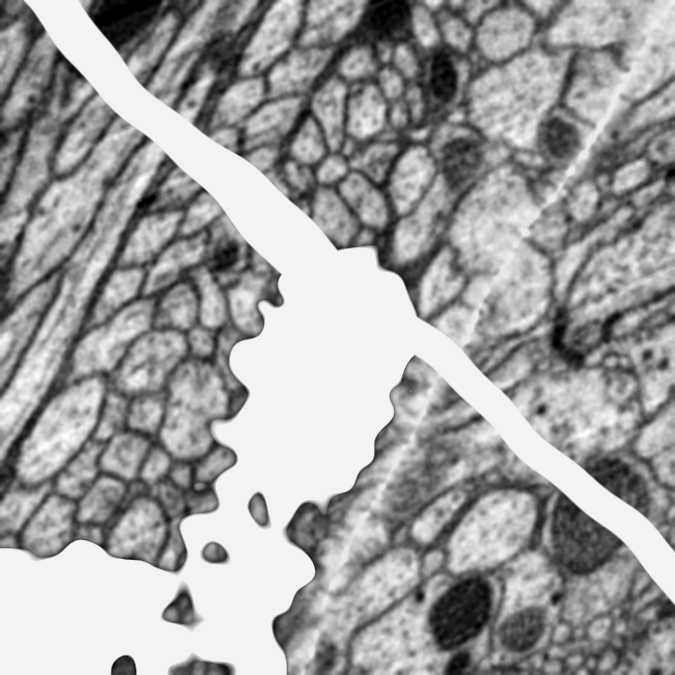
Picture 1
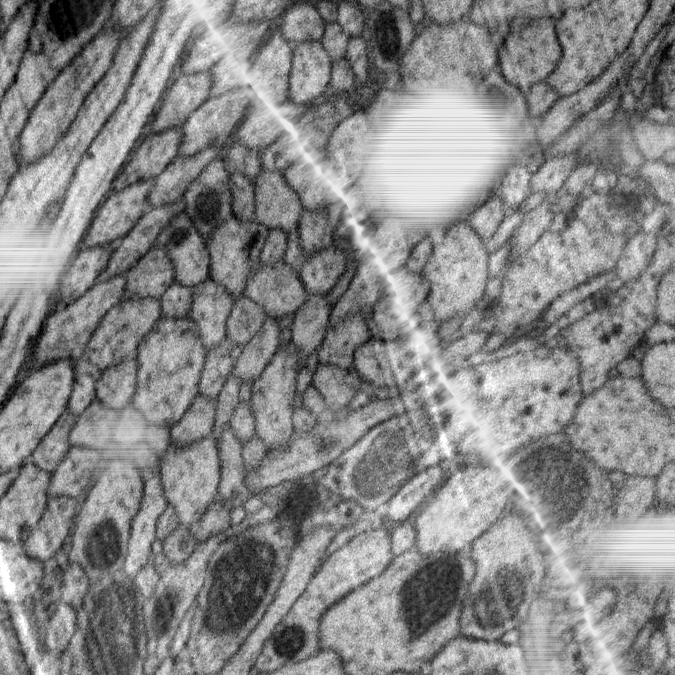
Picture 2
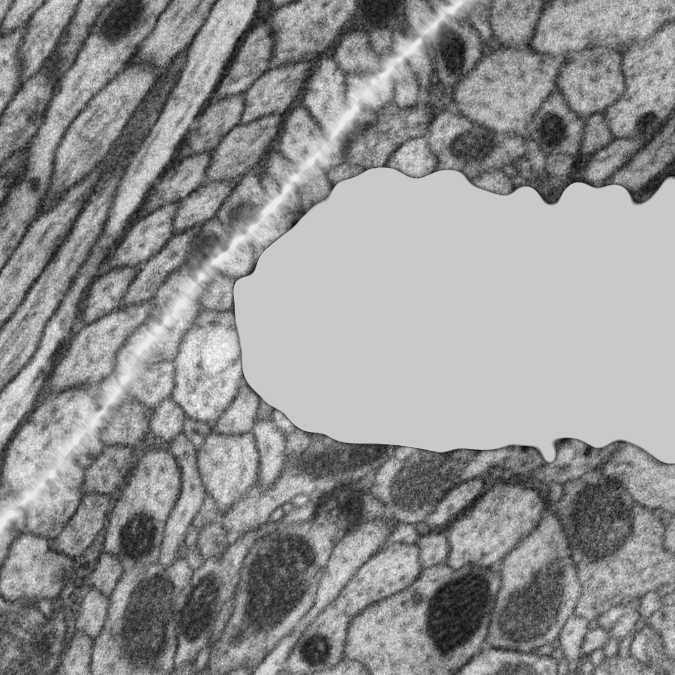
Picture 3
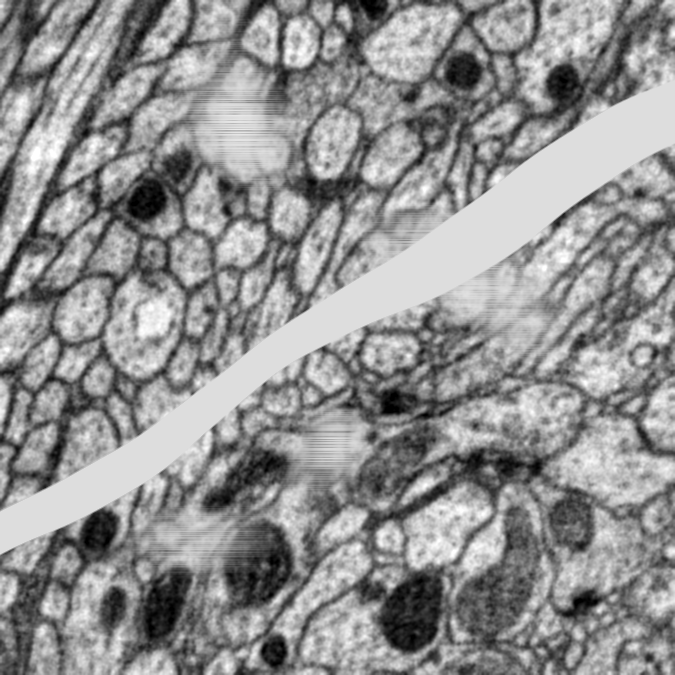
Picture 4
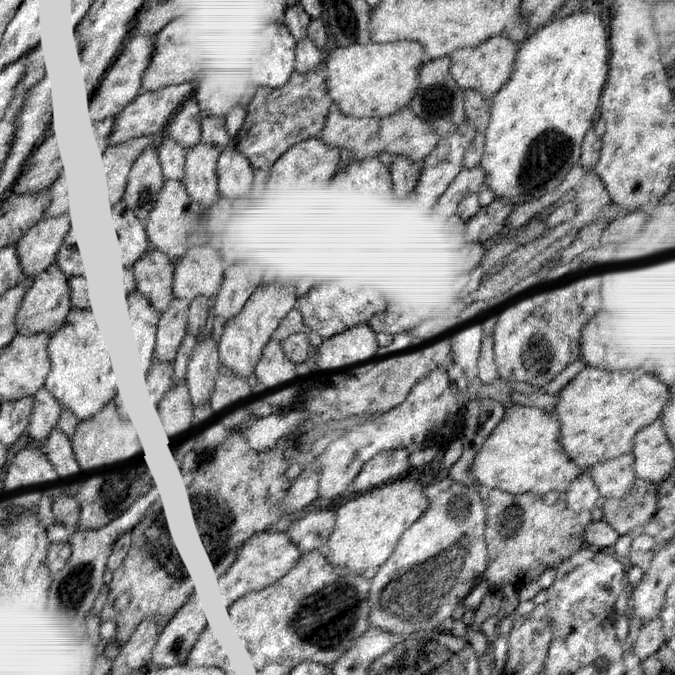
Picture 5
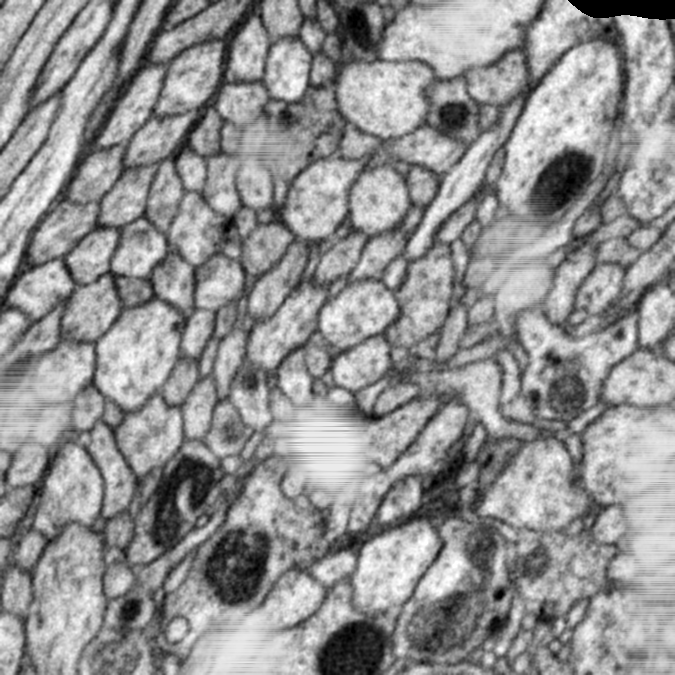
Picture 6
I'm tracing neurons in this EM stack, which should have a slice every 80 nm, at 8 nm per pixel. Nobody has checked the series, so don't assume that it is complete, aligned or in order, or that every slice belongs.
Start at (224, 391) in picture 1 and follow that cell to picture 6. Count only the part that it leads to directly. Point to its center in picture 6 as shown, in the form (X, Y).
(132, 361)

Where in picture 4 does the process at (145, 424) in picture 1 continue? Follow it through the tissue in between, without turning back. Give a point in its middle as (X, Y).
(74, 360)

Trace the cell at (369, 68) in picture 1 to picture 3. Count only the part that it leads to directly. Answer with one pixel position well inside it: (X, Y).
(354, 52)

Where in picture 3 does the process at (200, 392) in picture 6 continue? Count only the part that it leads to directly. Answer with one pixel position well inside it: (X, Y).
(272, 444)

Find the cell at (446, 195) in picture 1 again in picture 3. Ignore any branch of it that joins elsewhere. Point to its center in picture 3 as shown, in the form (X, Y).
(464, 150)

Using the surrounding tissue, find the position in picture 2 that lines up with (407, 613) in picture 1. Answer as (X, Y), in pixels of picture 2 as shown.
(386, 590)

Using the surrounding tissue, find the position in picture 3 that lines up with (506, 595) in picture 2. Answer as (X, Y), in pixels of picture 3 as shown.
(541, 611)

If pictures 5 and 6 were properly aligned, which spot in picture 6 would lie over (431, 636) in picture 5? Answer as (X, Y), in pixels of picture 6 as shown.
(462, 672)

